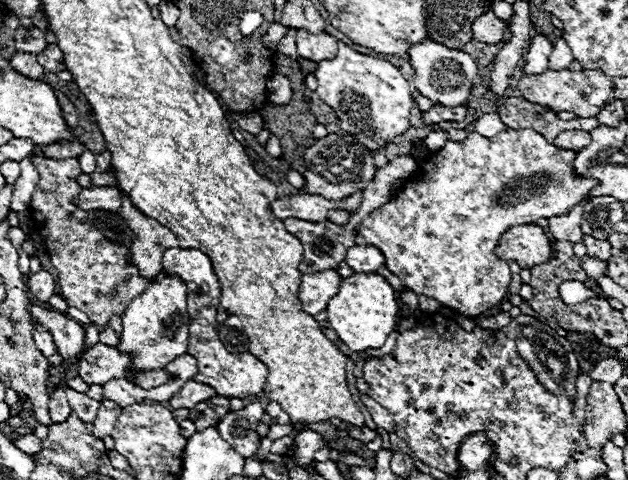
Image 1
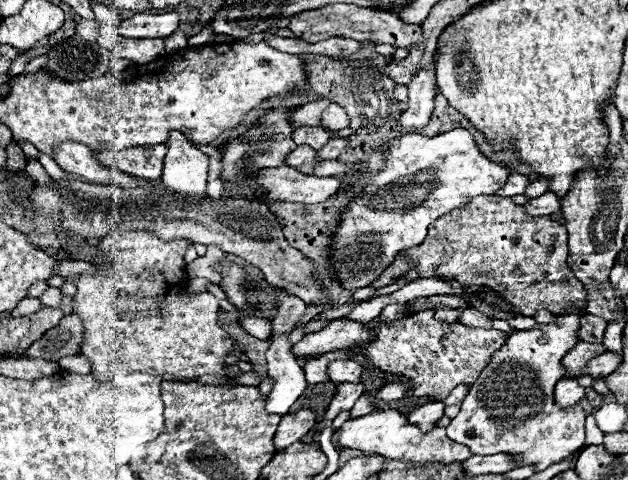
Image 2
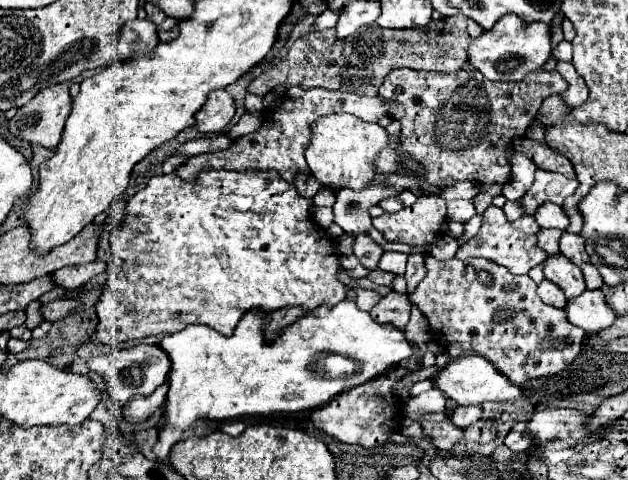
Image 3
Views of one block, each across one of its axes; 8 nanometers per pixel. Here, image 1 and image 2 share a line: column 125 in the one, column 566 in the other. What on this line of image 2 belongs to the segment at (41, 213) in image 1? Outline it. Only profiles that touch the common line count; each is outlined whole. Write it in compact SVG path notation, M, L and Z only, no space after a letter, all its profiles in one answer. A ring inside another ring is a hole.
M496 194L474 198L464 208L456 208L436 218L430 224L428 236L422 244L406 248L402 256L410 258L414 264L412 270L418 272L418 278L440 278L444 282L476 286L480 292L490 290L500 296L500 300L510 302L512 312L520 316L536 316L540 310L548 310L552 314L564 314L568 310L586 312L586 288L580 280L576 280L572 268L568 266L566 228L550 216L528 216L524 206Z

